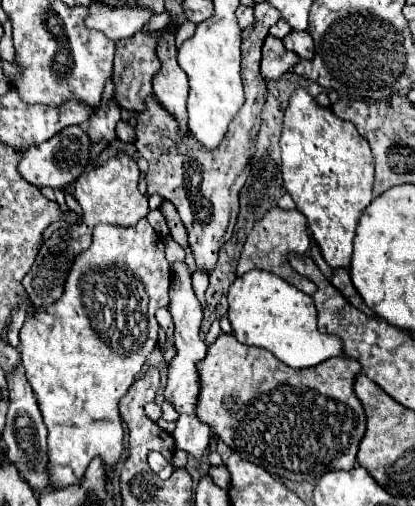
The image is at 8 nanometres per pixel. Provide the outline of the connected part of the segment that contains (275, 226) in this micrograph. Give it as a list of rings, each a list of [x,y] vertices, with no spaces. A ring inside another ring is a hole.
[[[273,207],[263,215],[263,219],[259,219],[255,223],[253,231],[249,233],[245,247],[243,247],[243,253],[241,253],[241,259],[237,263],[237,277],[245,275],[247,271],[253,271],[253,269],[263,269],[263,271],[279,275],[287,283],[291,283],[297,289],[301,289],[303,293],[311,295],[315,291],[315,283],[301,277],[287,263],[287,253],[291,253],[291,251],[293,253],[305,253],[307,249],[309,249],[309,233],[307,233],[307,227],[305,227],[305,217],[297,209],[285,211],[281,207]]]

